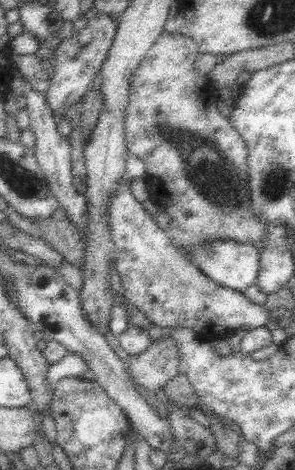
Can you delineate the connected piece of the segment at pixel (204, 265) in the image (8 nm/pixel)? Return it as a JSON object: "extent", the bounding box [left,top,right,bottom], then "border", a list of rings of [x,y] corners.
{"extent":[188,240,260,293],"border":[[[216,240],[210,243],[202,242],[188,251],[190,251],[189,259],[197,265],[198,269],[223,288],[242,293],[256,285],[260,269],[260,252],[252,244],[239,244],[233,240]]]}

